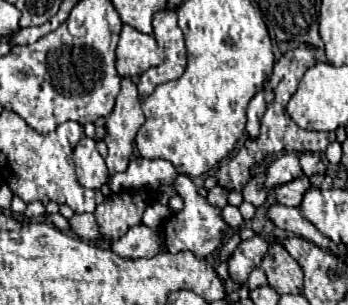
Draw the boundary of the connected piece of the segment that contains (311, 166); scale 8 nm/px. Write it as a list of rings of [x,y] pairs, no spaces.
[[[302,154],[300,156],[300,166],[302,166],[306,176],[324,172],[324,164],[322,164],[322,156],[320,154]]]

